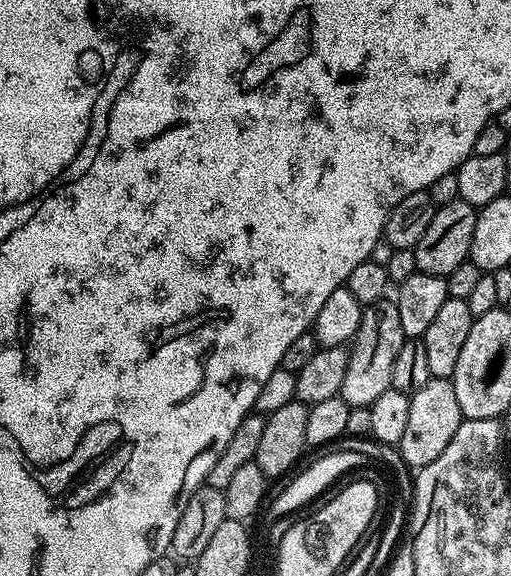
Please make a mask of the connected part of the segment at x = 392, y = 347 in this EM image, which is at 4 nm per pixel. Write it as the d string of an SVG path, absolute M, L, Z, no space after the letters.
M394 301L375 302L364 309L361 324L349 346L349 368L345 368L345 384L341 384L339 389L348 406L369 408L373 400L381 396L381 392L391 389L393 364L397 361L397 352L401 352L404 341L401 312L397 312Z

